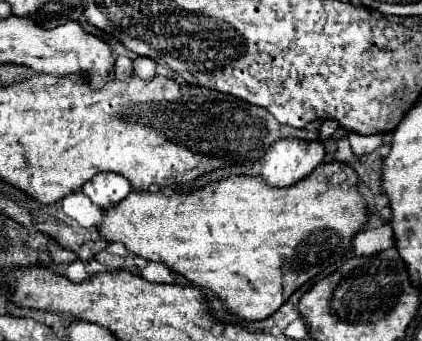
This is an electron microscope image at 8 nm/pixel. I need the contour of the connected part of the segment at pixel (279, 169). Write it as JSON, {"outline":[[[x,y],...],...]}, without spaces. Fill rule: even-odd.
{"outline":[[[282,139],[262,157],[260,177],[274,187],[290,187],[324,163],[324,157],[326,149],[320,141]]]}

